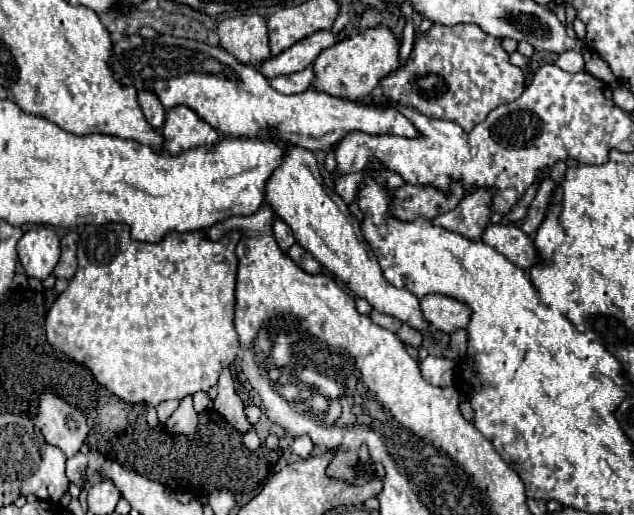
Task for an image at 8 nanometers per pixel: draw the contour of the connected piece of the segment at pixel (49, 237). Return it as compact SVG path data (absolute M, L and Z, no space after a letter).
M39 226L23 234L17 252L27 276L45 280L59 262L61 240L51 226Z

